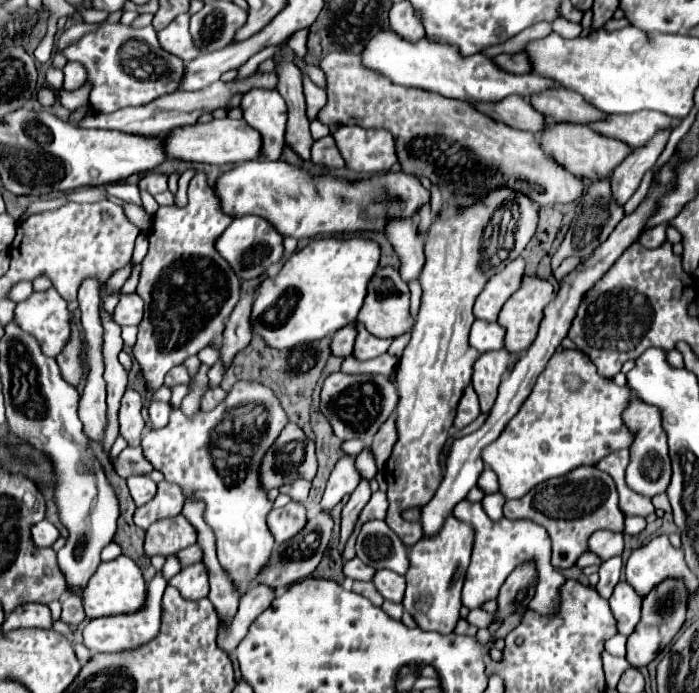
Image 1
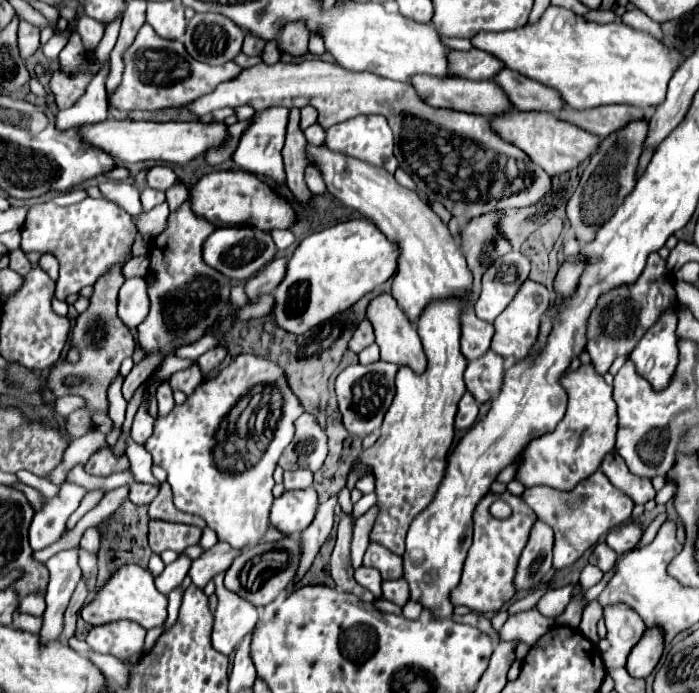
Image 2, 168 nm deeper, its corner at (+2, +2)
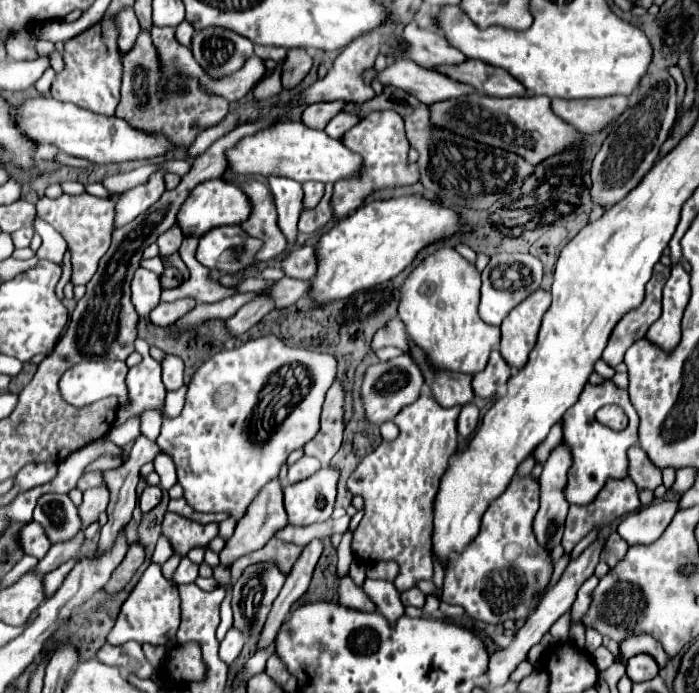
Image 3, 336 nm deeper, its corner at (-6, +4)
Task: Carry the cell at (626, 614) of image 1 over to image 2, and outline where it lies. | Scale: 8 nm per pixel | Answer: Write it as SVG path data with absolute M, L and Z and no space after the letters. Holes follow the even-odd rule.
M614 605L604 611L606 619L606 639L610 641L610 649L602 653L602 661L606 671L612 667L624 667L628 653L632 647L644 637L646 625L642 623L640 615L624 605Z

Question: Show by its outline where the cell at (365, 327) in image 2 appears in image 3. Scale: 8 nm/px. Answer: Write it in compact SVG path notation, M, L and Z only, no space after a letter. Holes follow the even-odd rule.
M398 317L388 321L388 325L384 325L382 329L378 329L374 339L372 339L372 351L378 351L378 349L382 349L386 345L400 347L400 349L404 349L408 353L408 335L406 335L404 323Z

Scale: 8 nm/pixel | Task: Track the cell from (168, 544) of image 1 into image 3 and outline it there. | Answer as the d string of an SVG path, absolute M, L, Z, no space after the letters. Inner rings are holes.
M166 513L162 535L170 541L174 553L186 555L192 547L208 547L208 543L218 535L218 523L202 525L176 513Z

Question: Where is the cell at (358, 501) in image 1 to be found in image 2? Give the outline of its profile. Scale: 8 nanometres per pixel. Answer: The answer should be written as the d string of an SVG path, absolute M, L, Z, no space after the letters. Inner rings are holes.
M342 515L340 525L338 525L338 539L336 539L336 547L332 551L332 559L330 559L330 575L336 583L336 587L340 591L348 591L364 601L374 601L374 595L360 587L354 579L354 569L350 565L350 539L352 539L352 527L354 521L350 515Z

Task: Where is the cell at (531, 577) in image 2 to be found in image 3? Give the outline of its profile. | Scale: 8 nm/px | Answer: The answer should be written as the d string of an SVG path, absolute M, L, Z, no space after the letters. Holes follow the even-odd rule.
M558 445L548 461L544 463L544 471L540 475L540 509L534 517L534 535L538 545L552 551L562 541L564 519L568 511L568 501L562 495L566 485L566 471L572 459L566 445Z

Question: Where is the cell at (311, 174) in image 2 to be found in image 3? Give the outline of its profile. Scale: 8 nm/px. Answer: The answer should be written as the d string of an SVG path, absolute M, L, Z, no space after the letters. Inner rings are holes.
M308 181L302 187L304 187L304 207L316 207L324 195L324 183Z

